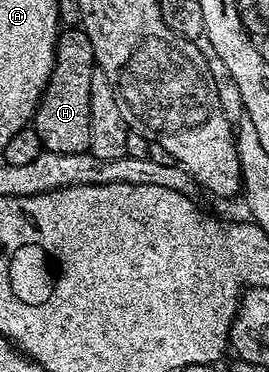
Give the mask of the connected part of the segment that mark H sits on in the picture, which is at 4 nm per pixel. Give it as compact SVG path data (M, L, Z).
M70 26L58 37L58 45L54 47L54 69L46 89L38 103L38 109L34 111L32 127L40 138L43 149L47 152L59 152L60 154L76 154L87 151L90 147L90 95L92 94L92 74L96 65L94 63L94 51L88 34L81 27Z

